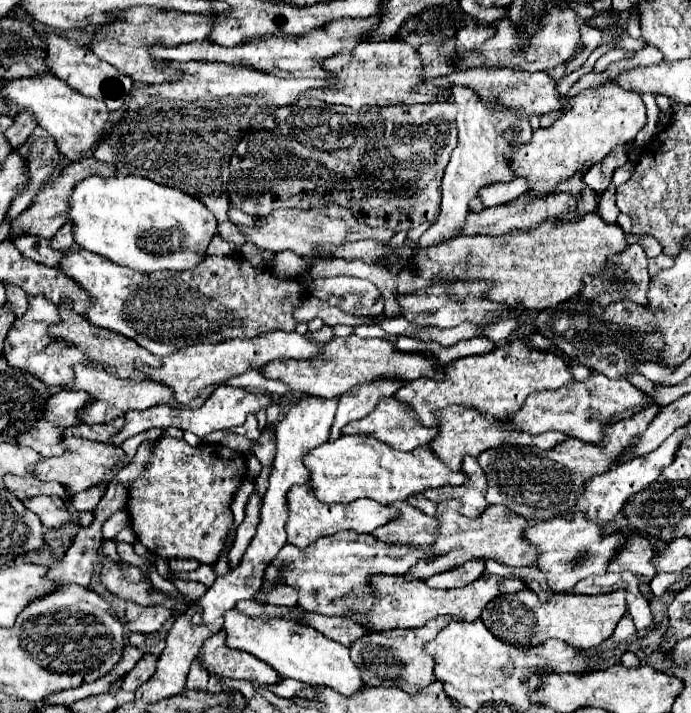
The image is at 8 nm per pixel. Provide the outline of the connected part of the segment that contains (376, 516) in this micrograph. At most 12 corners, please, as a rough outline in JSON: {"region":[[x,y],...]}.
{"region":[[287,492],[287,542],[305,550],[343,530],[371,533],[397,510],[375,500],[321,504]]}

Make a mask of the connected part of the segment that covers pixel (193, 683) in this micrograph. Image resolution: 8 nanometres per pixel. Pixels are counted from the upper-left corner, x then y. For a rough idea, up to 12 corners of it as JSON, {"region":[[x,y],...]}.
{"region":[[199,660],[191,664],[187,678],[189,688],[207,690],[209,672],[199,666]]}

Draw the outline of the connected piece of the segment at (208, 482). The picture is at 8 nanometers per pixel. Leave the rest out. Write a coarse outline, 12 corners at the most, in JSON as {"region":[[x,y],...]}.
{"region":[[157,440],[129,486],[137,540],[213,564],[249,478],[223,444]]}

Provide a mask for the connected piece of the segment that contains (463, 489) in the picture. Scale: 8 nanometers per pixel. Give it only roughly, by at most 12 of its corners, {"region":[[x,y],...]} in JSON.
{"region":[[465,456],[461,486],[423,492],[433,502],[455,498],[463,516],[477,518],[487,508],[485,472]]}

